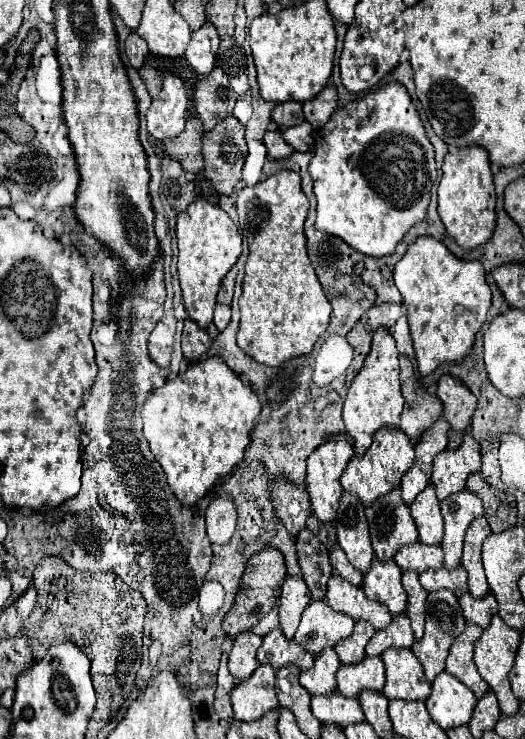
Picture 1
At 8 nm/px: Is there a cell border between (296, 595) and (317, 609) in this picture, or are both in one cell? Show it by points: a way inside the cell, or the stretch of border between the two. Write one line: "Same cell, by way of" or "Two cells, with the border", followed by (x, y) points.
Two cells, with the border (293, 639), (294, 634), (298, 629), (302, 614), (304, 613), (306, 606), (308, 606), (308, 604), (310, 604), (310, 602), (312, 602), (313, 599)

